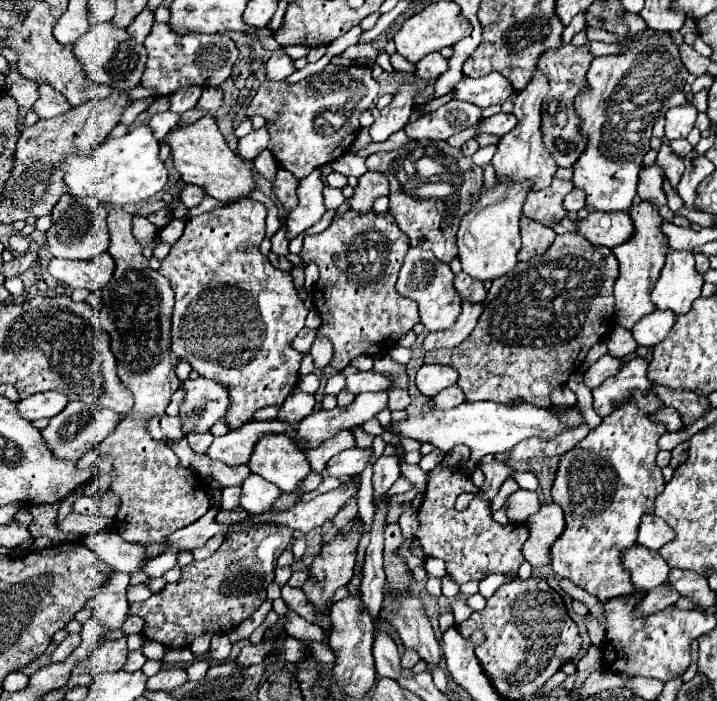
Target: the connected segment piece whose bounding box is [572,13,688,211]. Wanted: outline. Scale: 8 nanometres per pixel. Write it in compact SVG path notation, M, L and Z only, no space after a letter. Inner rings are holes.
M626 13L626 25L630 27L630 35L642 33L644 37L636 43L622 45L624 55L610 55L610 57L596 57L588 71L588 89L578 95L576 99L576 113L582 119L582 133L588 137L586 151L580 155L578 163L574 165L574 187L586 191L586 207L594 211L628 211L636 197L636 183L638 171L642 167L642 157L650 149L652 127L658 117L662 117L668 107L686 105L684 85L688 81L688 71L680 61L678 47L670 39L670 33L658 33L654 37L646 37L644 29L646 23L640 15Z

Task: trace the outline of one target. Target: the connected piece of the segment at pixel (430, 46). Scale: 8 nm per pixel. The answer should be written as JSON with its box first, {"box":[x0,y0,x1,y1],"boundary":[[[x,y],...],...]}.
{"box":[394,1,472,63],"boundary":[[[438,1],[438,3],[430,3],[426,9],[422,9],[414,17],[406,19],[404,25],[402,25],[402,29],[394,35],[394,43],[396,43],[398,53],[404,59],[408,59],[410,63],[418,63],[424,55],[440,51],[444,47],[452,47],[460,39],[468,37],[470,33],[472,33],[472,25],[460,13],[460,7],[454,1]]]}

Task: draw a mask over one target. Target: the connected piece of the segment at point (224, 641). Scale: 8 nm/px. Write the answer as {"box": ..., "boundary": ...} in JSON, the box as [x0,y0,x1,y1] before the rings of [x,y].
{"box":[210,633,232,661],"boundary":[[[216,633],[216,635],[212,637],[210,657],[212,657],[214,661],[228,661],[230,651],[232,651],[232,643],[230,643],[228,635],[226,635],[226,633]]]}

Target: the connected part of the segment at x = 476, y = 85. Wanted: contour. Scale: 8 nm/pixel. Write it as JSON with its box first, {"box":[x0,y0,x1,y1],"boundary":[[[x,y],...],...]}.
{"box":[450,73,516,109],"boundary":[[[490,73],[480,79],[464,77],[450,91],[452,91],[454,99],[474,103],[482,109],[496,105],[496,103],[502,105],[504,101],[514,99],[514,95],[516,95],[510,81],[506,81],[506,77],[502,77],[500,73]]]}

